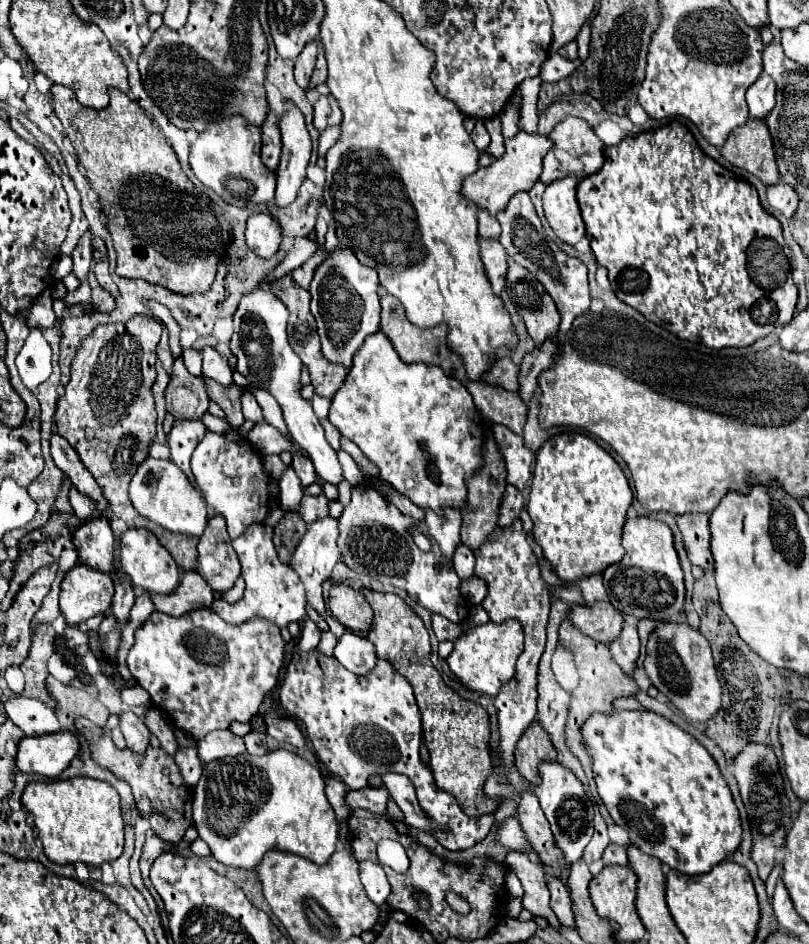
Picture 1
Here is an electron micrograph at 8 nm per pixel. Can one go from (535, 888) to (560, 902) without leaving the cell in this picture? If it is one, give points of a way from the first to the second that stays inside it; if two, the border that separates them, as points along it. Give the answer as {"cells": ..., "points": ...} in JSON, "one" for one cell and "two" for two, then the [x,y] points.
{"cells":"two","points":[[548,876],[547,886],[550,892],[550,907],[557,915],[562,927]]}

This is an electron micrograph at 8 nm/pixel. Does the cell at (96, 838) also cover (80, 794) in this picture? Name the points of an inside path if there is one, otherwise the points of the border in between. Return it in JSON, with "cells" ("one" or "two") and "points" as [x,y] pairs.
{"cells":"one","points":[[86,816]]}

